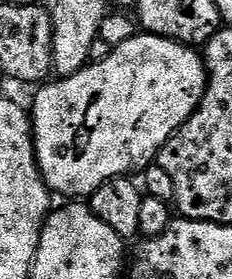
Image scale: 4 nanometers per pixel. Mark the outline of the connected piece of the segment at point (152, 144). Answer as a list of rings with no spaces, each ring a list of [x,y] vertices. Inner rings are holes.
[[[143,31],[137,32],[137,34],[137,37],[128,37],[121,45],[117,44],[113,48],[112,54],[106,59],[92,61],[74,75],[49,80],[37,88],[40,90],[37,91],[32,105],[30,104],[32,140],[36,143],[36,162],[40,168],[40,174],[53,194],[61,193],[64,199],[88,199],[91,198],[94,191],[98,191],[98,187],[102,187],[102,183],[112,181],[115,177],[139,174],[159,158],[162,146],[188,122],[192,112],[200,105],[200,100],[203,99],[208,86],[208,71],[204,68],[203,56],[193,46],[184,45],[181,41],[171,41]]]

